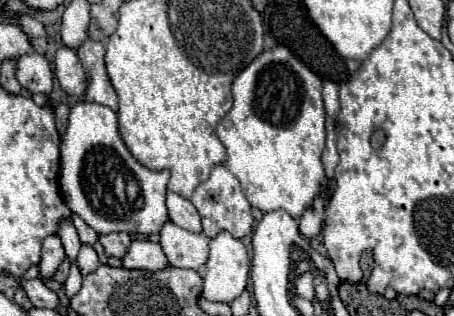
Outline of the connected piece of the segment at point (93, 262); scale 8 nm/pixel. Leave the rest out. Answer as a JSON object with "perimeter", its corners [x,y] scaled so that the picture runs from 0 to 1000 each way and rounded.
{"perimeter":[[[178,775],[178,794],[174,794],[174,813],[170,813],[170,839],[174,839],[174,858],[178,864],[200,864],[200,858],[214,858],[214,845],[222,839],[209,788],[200,775]]]}

